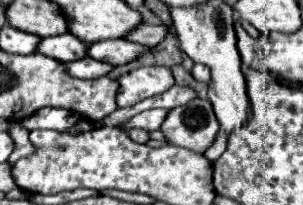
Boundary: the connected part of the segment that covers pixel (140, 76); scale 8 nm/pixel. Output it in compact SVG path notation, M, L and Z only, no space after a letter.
M164 66L132 70L130 74L124 74L118 82L120 82L120 90L118 90L116 100L120 108L134 106L136 102L140 102L140 98L162 94L174 86L174 78L170 70Z

